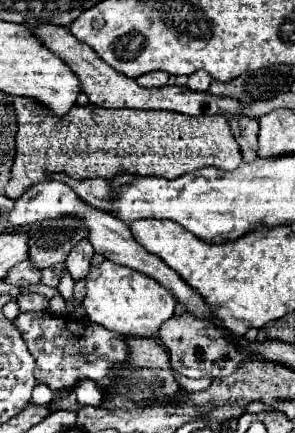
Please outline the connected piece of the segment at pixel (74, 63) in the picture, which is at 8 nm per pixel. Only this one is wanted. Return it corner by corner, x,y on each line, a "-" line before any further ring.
42,23
42,25
32,27
30,31
48,47
48,51
58,55
76,73
76,77
80,79
80,89
88,95
88,99
94,105
100,105
106,109
122,109
122,107
128,107
128,109
168,109
168,111
176,111
176,113
184,113
184,115
230,115
230,119
248,117
242,113
244,103
236,101
234,97
216,97
216,95
210,95
208,91
192,91
188,87
178,87
178,85
144,89
144,87
136,85
134,79
118,73
116,69
106,65
102,59
98,59
96,53
86,43
80,43
70,33
68,27

